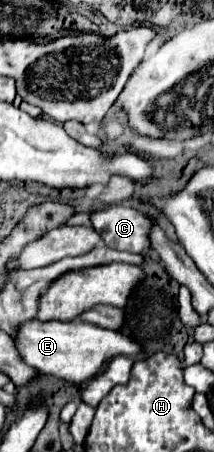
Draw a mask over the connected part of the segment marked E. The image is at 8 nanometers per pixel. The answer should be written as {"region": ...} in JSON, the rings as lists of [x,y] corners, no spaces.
{"region":[[[78,318],[74,320],[50,320],[50,322],[28,322],[24,326],[20,326],[20,330],[16,332],[16,348],[20,350],[22,358],[38,368],[44,374],[56,376],[60,380],[72,382],[72,384],[82,384],[92,380],[102,366],[112,360],[114,356],[134,356],[134,354],[142,354],[144,346],[134,342],[132,338],[124,336],[122,332],[116,330],[108,330],[108,328],[100,328],[100,326],[92,326],[88,322],[82,322]]]}

